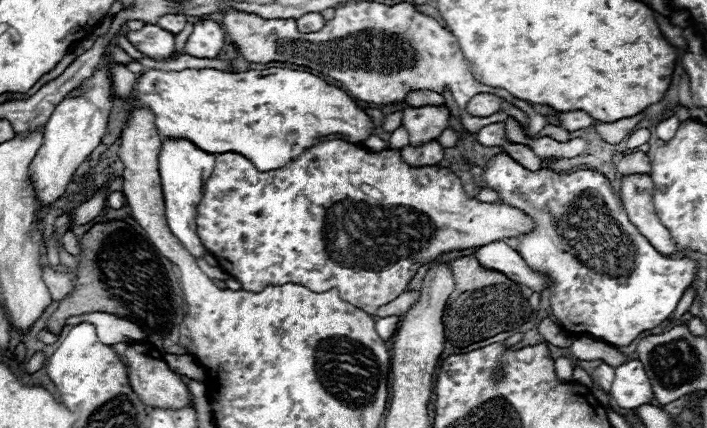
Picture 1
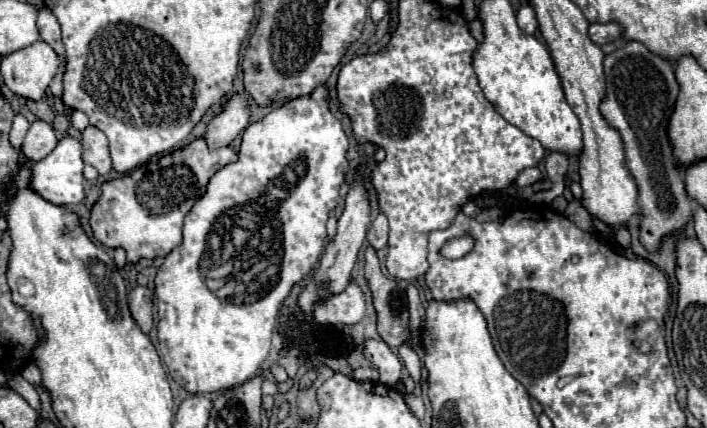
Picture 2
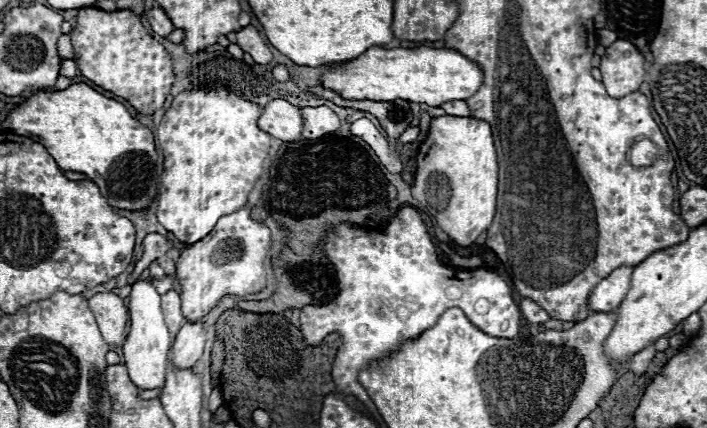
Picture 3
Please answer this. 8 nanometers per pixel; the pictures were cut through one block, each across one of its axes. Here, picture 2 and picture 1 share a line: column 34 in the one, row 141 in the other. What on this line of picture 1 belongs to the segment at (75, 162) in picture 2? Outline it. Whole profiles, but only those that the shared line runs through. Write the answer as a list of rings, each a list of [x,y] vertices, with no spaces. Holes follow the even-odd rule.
[[[166,138],[162,142],[162,150],[158,154],[158,170],[162,178],[162,192],[164,192],[164,210],[166,210],[166,222],[170,232],[184,244],[184,248],[196,256],[202,258],[206,254],[206,248],[202,246],[198,234],[196,234],[196,204],[202,198],[202,188],[206,178],[210,178],[214,170],[214,154],[208,154],[200,150],[194,142],[186,138]]]

